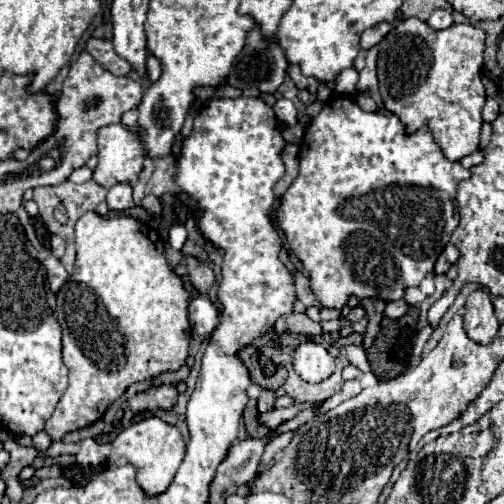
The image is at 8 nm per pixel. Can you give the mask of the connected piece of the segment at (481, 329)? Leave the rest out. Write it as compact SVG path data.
M484 291L470 293L462 317L464 317L464 329L472 341L488 345L496 337L500 323L494 315L490 297Z

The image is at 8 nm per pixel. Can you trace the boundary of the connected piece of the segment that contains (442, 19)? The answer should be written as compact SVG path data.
M436 9L426 23L428 23L432 29L448 29L448 27L454 23L454 19L452 19L450 11L446 11L446 9Z

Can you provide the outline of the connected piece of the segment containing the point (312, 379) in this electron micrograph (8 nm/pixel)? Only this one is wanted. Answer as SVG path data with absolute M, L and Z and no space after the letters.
M306 341L294 351L294 371L308 383L320 383L334 373L336 361L324 345Z

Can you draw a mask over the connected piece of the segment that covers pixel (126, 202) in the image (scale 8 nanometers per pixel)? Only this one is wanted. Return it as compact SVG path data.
M116 183L116 185L108 191L108 195L106 195L106 203L108 203L108 207L114 209L114 211L124 211L124 209L134 207L130 183Z

